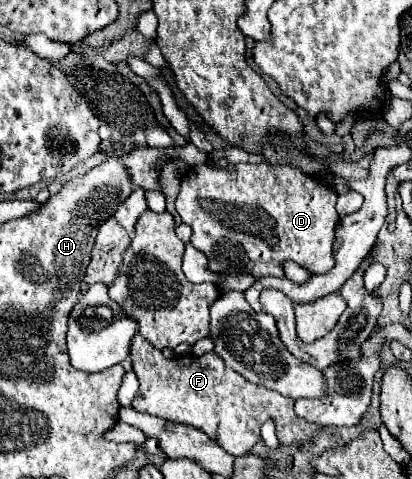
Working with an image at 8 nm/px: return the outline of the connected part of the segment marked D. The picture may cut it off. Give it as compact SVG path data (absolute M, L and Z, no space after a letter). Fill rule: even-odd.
M210 164L194 166L190 172L186 172L186 178L182 178L180 192L178 192L178 198L176 198L176 210L178 210L180 218L182 218L182 222L190 224L192 230L194 230L192 246L206 254L210 270L222 272L222 274L252 272L256 278L260 278L260 276L278 276L278 278L282 278L284 276L284 270L282 270L282 262L284 260L300 262L300 266L304 266L308 272L326 272L326 270L330 270L334 266L332 244L334 244L334 230L336 230L336 224L338 224L338 212L336 212L334 206L336 206L336 192L332 188L314 182L312 178L308 178L306 174L302 174L296 168L290 168L290 166L270 166L270 164L238 164L234 168L228 168L228 170L220 170L220 168L214 168ZM202 202L210 202L208 210L204 210Z

